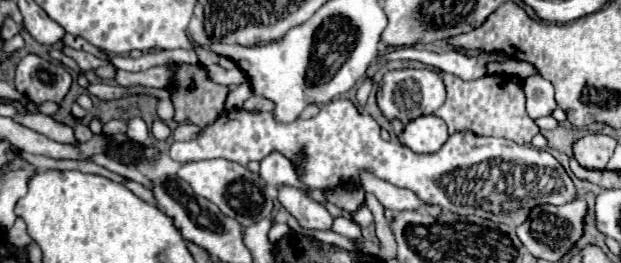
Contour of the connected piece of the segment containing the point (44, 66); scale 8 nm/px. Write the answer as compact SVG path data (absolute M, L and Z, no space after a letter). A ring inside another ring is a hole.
M26 55L16 69L16 89L34 103L60 103L72 85L72 75L64 65L46 61L38 55Z

